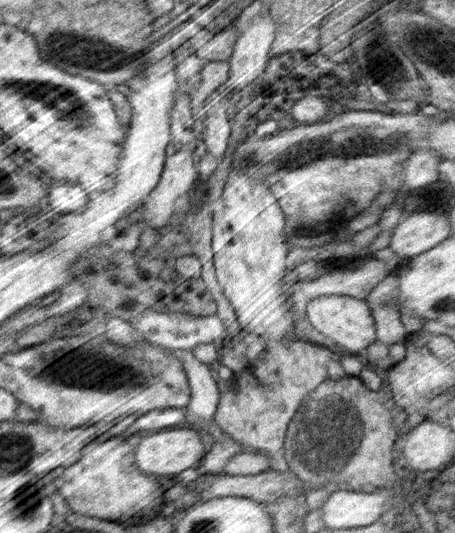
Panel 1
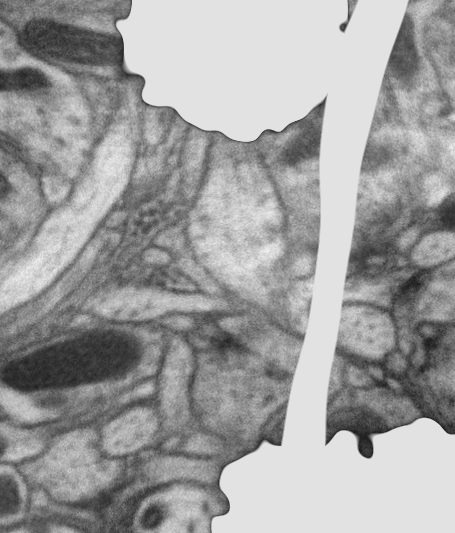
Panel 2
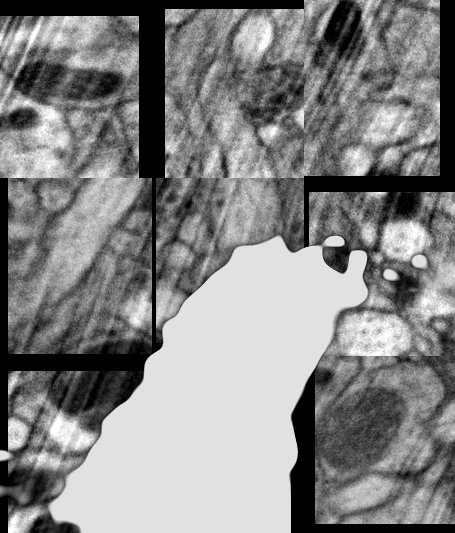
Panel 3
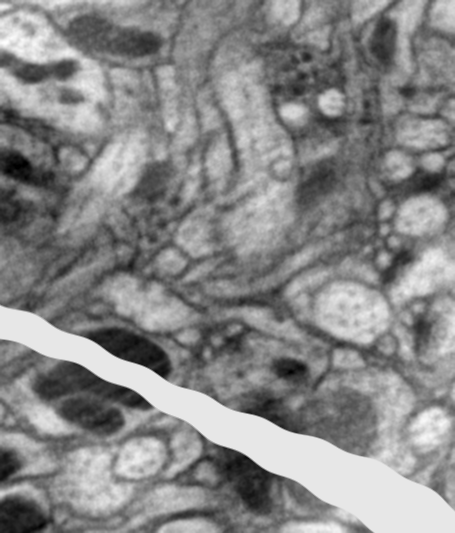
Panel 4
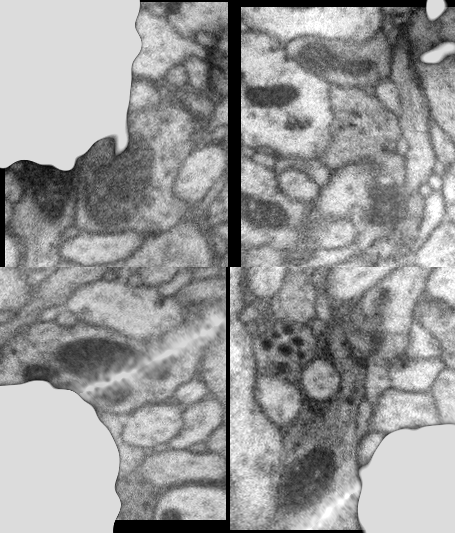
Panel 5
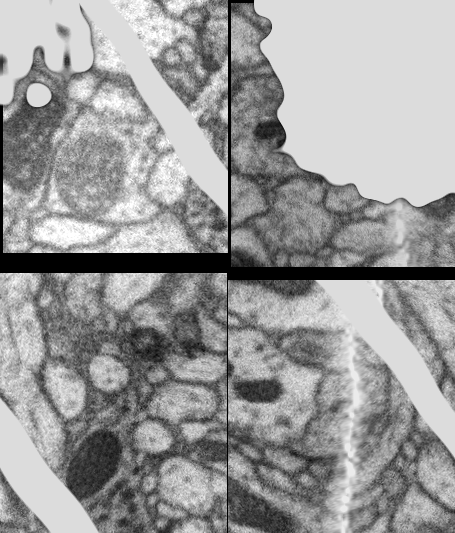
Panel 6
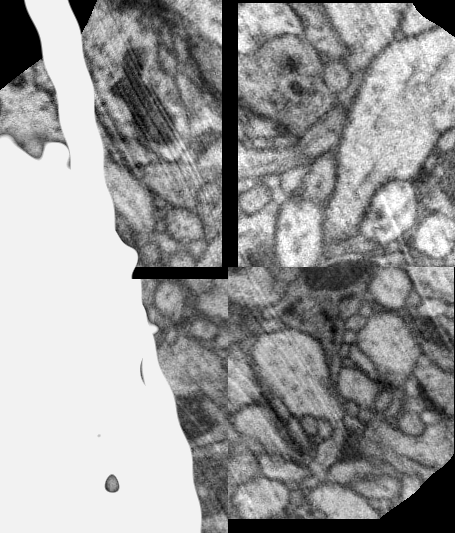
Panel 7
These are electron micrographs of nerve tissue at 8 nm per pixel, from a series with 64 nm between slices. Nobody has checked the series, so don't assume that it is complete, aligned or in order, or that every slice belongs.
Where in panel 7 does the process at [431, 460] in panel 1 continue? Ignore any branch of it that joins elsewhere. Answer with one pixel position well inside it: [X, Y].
[265, 499]

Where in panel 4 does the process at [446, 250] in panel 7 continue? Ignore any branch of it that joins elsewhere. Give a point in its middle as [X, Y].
[331, 103]

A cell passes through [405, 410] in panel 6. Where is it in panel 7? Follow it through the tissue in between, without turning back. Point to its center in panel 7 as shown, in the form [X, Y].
[180, 185]

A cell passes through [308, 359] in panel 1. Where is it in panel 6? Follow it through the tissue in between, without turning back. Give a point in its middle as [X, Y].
[19, 114]

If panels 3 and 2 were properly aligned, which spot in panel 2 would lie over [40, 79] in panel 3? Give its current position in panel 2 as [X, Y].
[45, 37]

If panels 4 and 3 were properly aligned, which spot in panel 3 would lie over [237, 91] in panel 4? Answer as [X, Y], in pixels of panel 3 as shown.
[223, 115]

